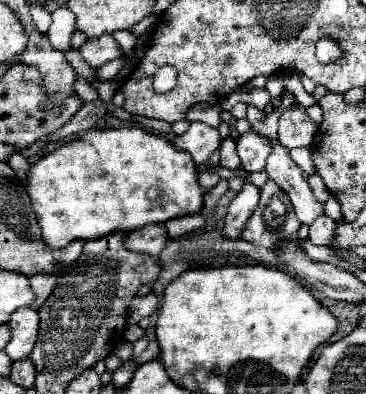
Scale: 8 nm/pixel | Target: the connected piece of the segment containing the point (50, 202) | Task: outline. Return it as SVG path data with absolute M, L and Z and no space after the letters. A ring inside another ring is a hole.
M121 127L121 129L89 129L81 139L75 139L75 141L69 141L69 143L63 143L61 147L57 147L55 151L47 153L45 157L41 157L37 163L31 165L29 169L29 175L27 175L27 191L29 191L29 197L31 197L31 207L37 215L37 221L39 221L39 227L41 227L41 237L45 241L45 245L49 249L63 249L63 245L69 245L71 241L75 239L99 239L99 237L105 237L113 231L135 231L143 225L149 225L149 223L165 223L173 217L183 217L183 215L193 215L197 213L201 207L203 207L203 189L199 187L197 183L197 165L195 161L191 159L191 155L183 149L177 149L169 139L161 137L161 135L153 135L153 133L147 133L143 127Z

